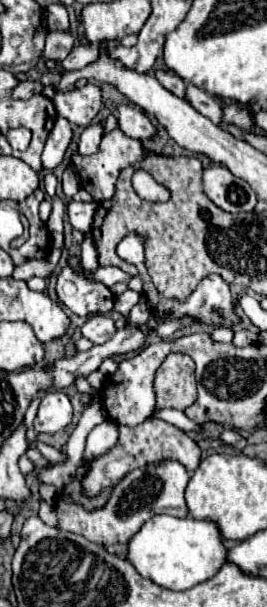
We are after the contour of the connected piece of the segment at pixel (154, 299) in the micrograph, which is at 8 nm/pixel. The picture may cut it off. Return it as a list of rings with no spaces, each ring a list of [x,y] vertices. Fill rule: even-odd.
[[[119,245],[121,247],[121,257],[127,261],[127,263],[133,263],[137,265],[139,269],[139,275],[143,279],[143,295],[147,297],[147,301],[151,303],[153,311],[169,311],[169,319],[179,319],[183,315],[191,315],[195,317],[197,321],[201,323],[213,323],[213,325],[223,325],[223,327],[231,327],[237,323],[237,315],[233,313],[233,299],[231,299],[231,291],[229,291],[229,285],[219,277],[219,275],[207,275],[199,285],[197,289],[185,299],[185,301],[175,301],[175,299],[165,299],[157,289],[155,285],[151,283],[151,277],[147,273],[147,267],[145,267],[145,247],[143,245]]]

